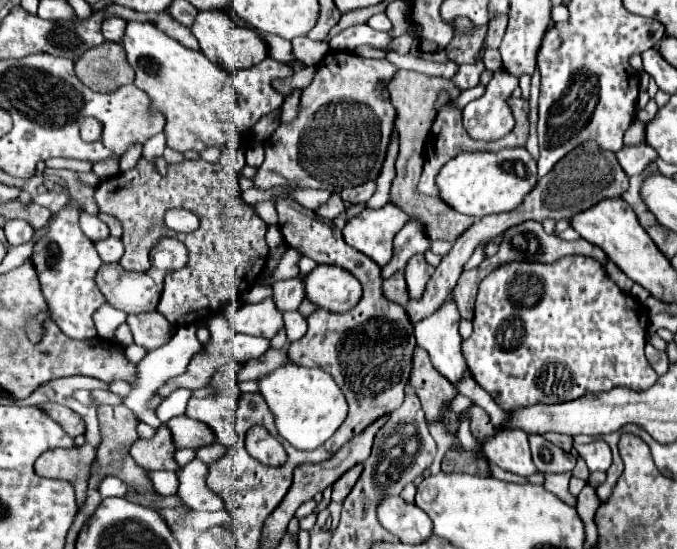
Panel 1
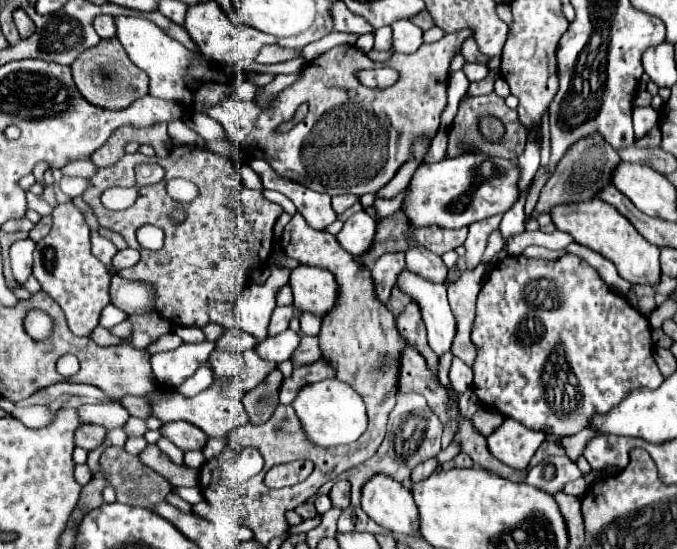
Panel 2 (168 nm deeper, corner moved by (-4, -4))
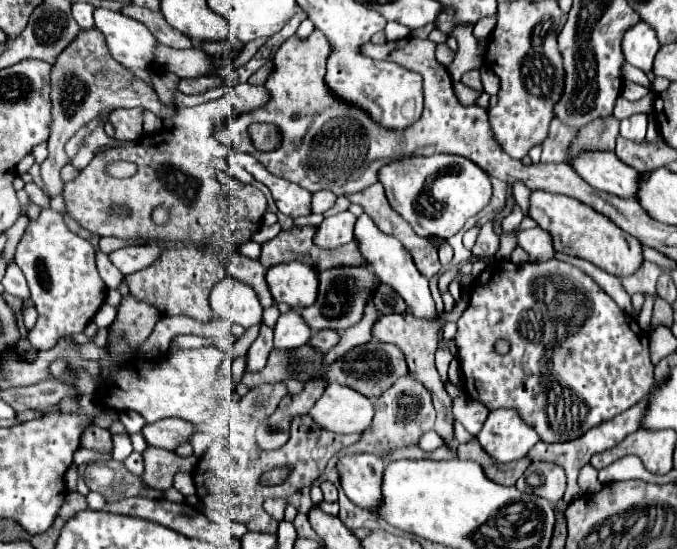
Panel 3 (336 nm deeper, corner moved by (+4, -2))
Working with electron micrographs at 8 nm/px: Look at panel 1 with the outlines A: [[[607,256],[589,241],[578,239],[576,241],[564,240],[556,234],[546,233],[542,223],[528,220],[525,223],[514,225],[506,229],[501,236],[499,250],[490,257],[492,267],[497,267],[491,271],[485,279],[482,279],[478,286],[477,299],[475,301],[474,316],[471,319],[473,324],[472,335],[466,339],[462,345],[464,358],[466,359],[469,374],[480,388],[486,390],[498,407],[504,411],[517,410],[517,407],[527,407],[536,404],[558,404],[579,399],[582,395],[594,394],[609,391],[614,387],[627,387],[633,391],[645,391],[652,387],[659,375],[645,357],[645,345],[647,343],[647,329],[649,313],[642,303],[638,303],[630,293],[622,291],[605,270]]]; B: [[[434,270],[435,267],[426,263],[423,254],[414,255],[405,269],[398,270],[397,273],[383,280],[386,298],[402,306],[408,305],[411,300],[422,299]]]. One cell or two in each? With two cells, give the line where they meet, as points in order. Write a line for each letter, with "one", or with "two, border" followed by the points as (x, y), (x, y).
A: two, border (604, 266), (593, 256), (575, 253), (561, 256), (548, 263), (508, 261), (497, 268)
B: two, border (404, 269), (404, 279), (410, 300)

